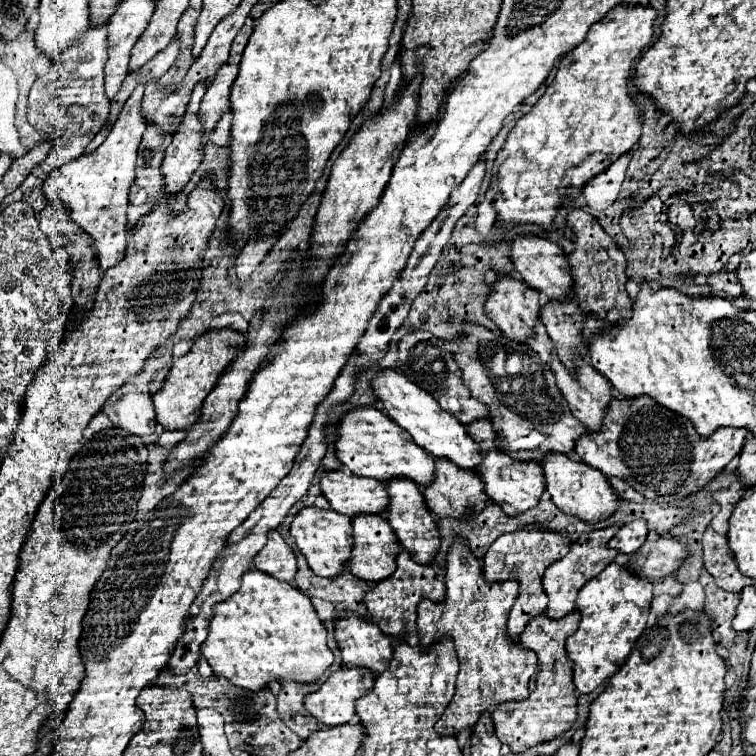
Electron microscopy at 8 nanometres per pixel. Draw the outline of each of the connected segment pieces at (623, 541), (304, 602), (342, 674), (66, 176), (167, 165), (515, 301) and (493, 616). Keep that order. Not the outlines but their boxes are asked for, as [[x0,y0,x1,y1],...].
[[609,519,647,555],[203,571,333,691],[305,669,375,727],[43,85,145,273],[161,85,207,195],[485,277,539,343],[417,545,537,737]]

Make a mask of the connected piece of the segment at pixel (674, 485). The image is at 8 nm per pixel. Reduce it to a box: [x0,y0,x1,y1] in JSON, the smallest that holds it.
[575,397,747,505]

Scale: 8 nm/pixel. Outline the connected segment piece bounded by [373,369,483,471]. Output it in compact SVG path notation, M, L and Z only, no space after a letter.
M385 369L379 371L377 377L373 379L373 389L377 393L377 397L381 399L385 413L405 431L411 433L413 441L423 447L425 451L429 451L433 457L437 459L449 459L451 463L455 463L459 469L465 471L475 471L481 461L483 461L483 451L481 447L469 437L465 425L461 425L451 413L445 413L437 401L425 393L421 387L409 383L409 379L395 371L395 369Z

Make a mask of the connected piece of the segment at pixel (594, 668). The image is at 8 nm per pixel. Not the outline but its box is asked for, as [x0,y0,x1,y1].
[567,563,653,693]

